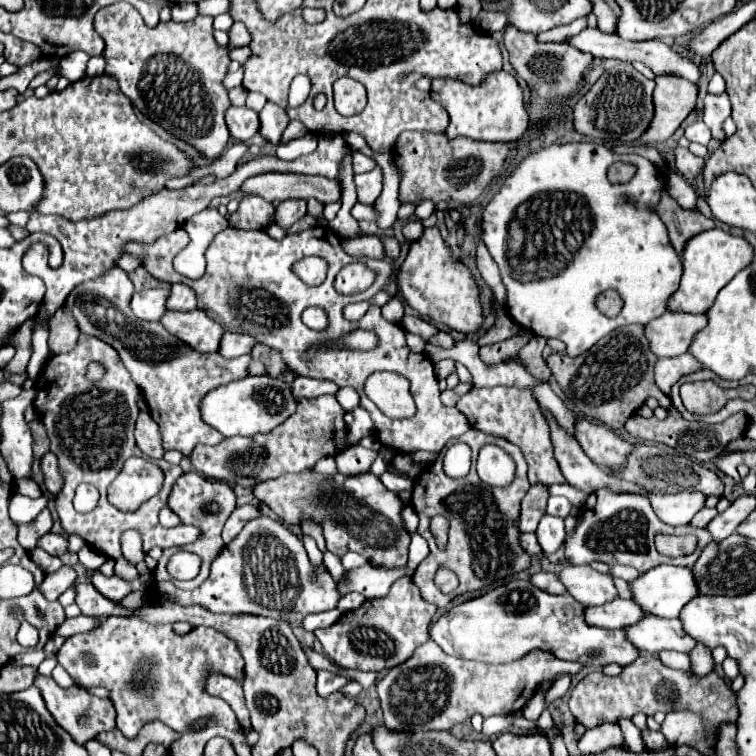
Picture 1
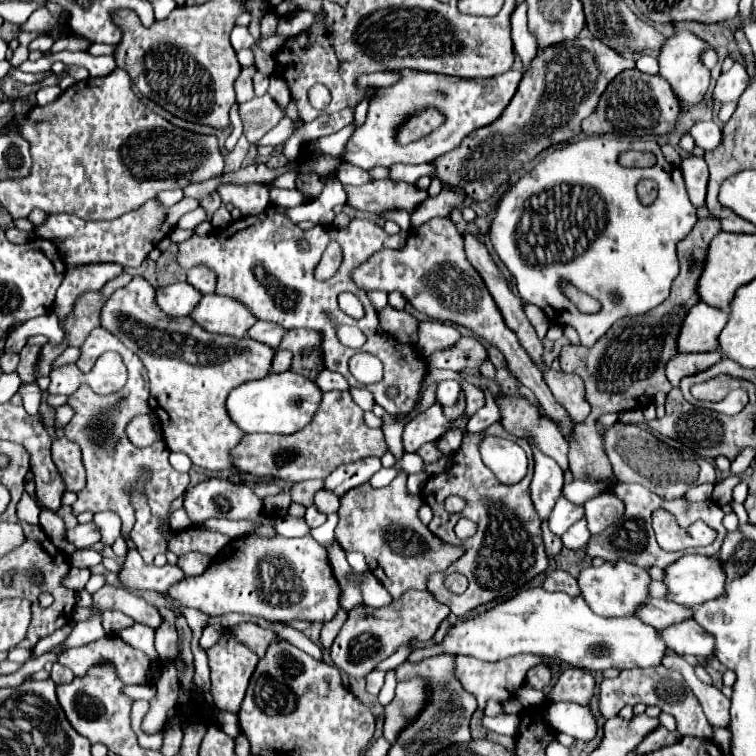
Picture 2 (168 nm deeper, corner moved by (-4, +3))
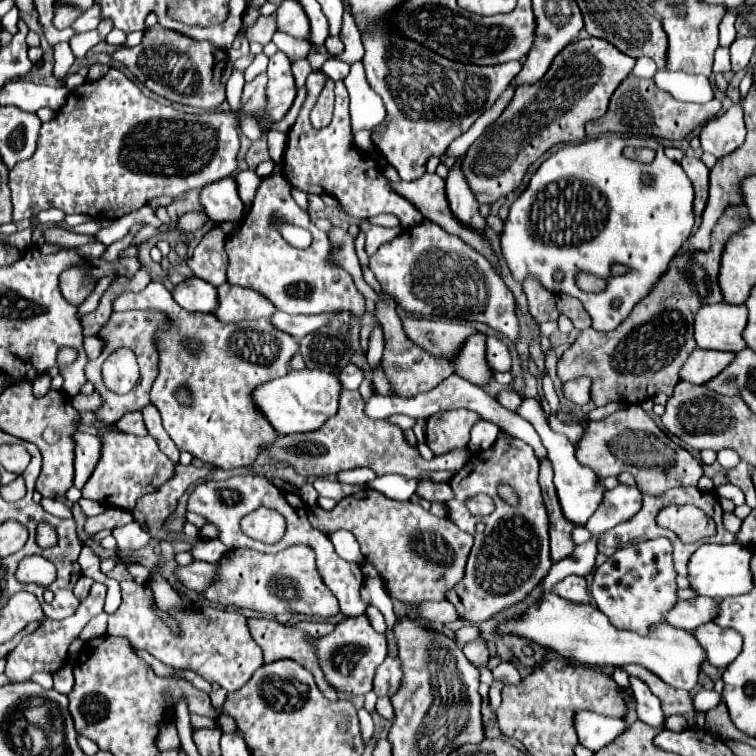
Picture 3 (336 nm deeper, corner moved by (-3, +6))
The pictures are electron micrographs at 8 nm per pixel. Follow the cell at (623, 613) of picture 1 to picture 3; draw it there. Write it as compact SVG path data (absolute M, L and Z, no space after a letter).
M699 596L689 602L677 602L677 606L667 612L665 620L677 628L695 630L707 622L713 622L715 612L719 612L719 602L707 596Z

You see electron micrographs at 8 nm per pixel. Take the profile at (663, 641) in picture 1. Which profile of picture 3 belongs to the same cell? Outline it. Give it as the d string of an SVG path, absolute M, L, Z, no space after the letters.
M715 622L699 626L693 634L705 648L709 664L713 666L729 666L731 660L739 656L743 646L743 638L739 636L739 632L735 632L733 628L721 628Z

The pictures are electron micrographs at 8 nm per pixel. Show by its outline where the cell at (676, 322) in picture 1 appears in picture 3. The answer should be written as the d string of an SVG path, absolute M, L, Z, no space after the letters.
M729 302L707 304L695 316L695 340L699 348L739 352L747 348L743 328L747 326L747 306Z

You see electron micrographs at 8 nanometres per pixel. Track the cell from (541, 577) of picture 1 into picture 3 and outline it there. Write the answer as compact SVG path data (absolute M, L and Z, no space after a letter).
M567 576L567 578L563 578L553 588L553 592L557 592L565 600L573 600L577 604L589 604L589 600L591 600L589 590L587 590L587 580L583 576Z

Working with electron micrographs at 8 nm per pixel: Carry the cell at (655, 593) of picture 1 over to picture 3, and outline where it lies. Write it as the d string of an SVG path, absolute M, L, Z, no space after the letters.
M739 542L703 544L701 548L697 548L697 552L689 560L691 588L697 590L701 596L709 596L715 600L747 594L751 590L751 586L755 586L753 576L751 576L751 568L749 568L751 556L753 556L753 546L745 546Z

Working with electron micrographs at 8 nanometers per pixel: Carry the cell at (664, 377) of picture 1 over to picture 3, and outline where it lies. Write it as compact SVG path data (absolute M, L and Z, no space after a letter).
M695 348L681 368L681 380L693 382L693 384L705 384L713 380L717 374L721 374L727 364L735 358L735 352L719 352L719 350L701 350Z

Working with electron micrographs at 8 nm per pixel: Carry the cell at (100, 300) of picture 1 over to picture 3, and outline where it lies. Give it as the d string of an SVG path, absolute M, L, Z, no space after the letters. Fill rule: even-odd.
M149 282L139 294L125 292L113 302L115 312L135 308L159 308L175 322L171 336L159 338L159 376L151 390L151 402L161 412L163 428L171 440L179 450L191 452L195 458L223 470L251 466L263 448L279 438L271 424L267 424L267 418L257 412L251 394L259 384L289 372L289 362L299 350L295 338L287 332L279 332L269 318L223 324L215 314L187 312L175 304L171 292L161 282ZM183 336L197 338L203 346L201 354L191 356L183 348ZM183 384L193 392L191 408L179 406L173 396Z

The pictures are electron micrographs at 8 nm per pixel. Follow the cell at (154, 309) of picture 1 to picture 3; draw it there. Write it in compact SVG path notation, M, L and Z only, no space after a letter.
M195 276L185 278L181 284L175 286L173 298L181 308L191 310L191 312L215 312L219 304L215 286Z

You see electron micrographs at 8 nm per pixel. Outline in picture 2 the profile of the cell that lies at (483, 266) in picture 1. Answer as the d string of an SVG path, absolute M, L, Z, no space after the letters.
M524 303L524 313L528 315L528 321L530 321L532 327L536 329L538 337L544 339L544 335L546 335L546 331L548 331L548 319L546 319L544 311L538 309L536 305L528 305L528 303Z

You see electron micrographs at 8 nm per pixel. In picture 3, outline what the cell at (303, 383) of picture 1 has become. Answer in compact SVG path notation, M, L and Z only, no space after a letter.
M355 364L345 366L341 370L341 374L339 374L339 380L341 380L343 388L347 388L347 390L357 390L359 384L363 382L363 378L365 378L365 372L359 366L355 366Z

